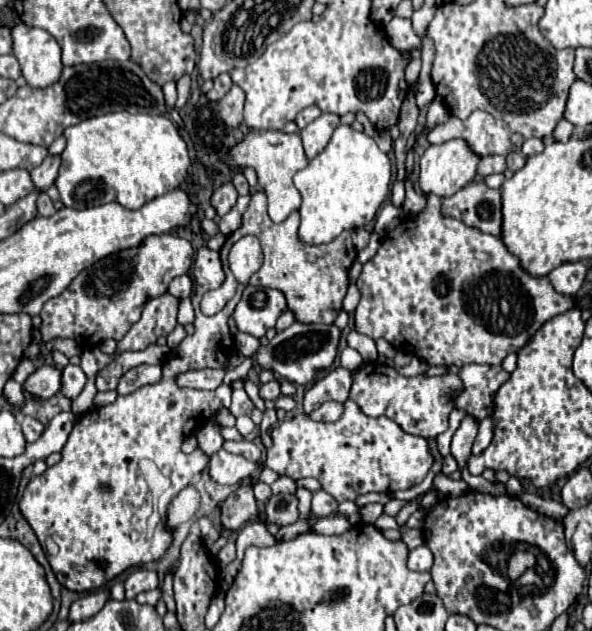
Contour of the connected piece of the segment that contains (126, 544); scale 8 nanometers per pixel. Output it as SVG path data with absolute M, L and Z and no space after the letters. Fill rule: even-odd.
M205 246L199 248L193 262L193 278L191 302L195 308L195 334L187 336L177 348L173 348L171 358L163 364L161 380L141 386L129 396L117 396L113 404L93 408L81 416L69 434L61 460L41 476L31 478L19 502L19 510L35 530L43 550L47 538L59 546L57 556L47 554L47 560L59 584L73 592L89 592L107 586L127 568L159 560L165 554L172 542L172 531L166 528L165 519L154 532L145 532L147 518L153 509L149 504L149 486L145 488L145 478L139 472L137 462L149 458L171 478L171 489L161 495L157 504L159 512L164 512L166 517L174 496L201 474L209 462L201 450L197 454L183 454L183 438L199 430L221 408L231 406L231 394L223 394L223 398L217 396L217 402L213 402L215 392L179 388L177 376L181 372L203 368L227 368L229 354L235 350L235 338L229 332L227 320L245 288L237 290L233 300L229 300L221 312L215 316L203 316L199 310L201 292L207 288L219 288L225 280L219 252ZM103 484L109 484L111 490L103 492Z

